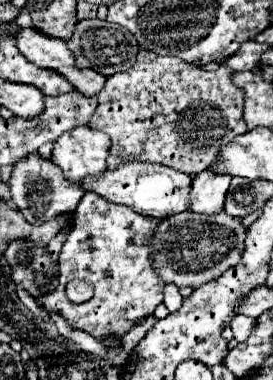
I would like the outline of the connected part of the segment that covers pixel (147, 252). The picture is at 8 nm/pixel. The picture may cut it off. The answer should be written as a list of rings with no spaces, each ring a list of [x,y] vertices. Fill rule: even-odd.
[[[85,192],[77,210],[73,212],[71,230],[67,232],[67,240],[59,255],[58,266],[59,269],[62,269],[59,286],[49,296],[45,296],[39,304],[47,312],[61,312],[61,316],[69,322],[69,326],[73,326],[77,330],[85,330],[85,332],[93,334],[95,338],[103,338],[109,334],[123,336],[133,324],[139,322],[139,318],[149,316],[163,302],[165,284],[151,268],[151,248],[147,246],[147,236],[153,232],[155,226],[157,226],[155,220],[145,218],[127,206],[113,204],[113,202],[105,200],[103,196],[97,196],[97,192]],[[77,278],[91,282],[95,288],[93,298],[83,304],[73,304],[65,296],[65,286],[69,284],[69,280],[77,280]]]

